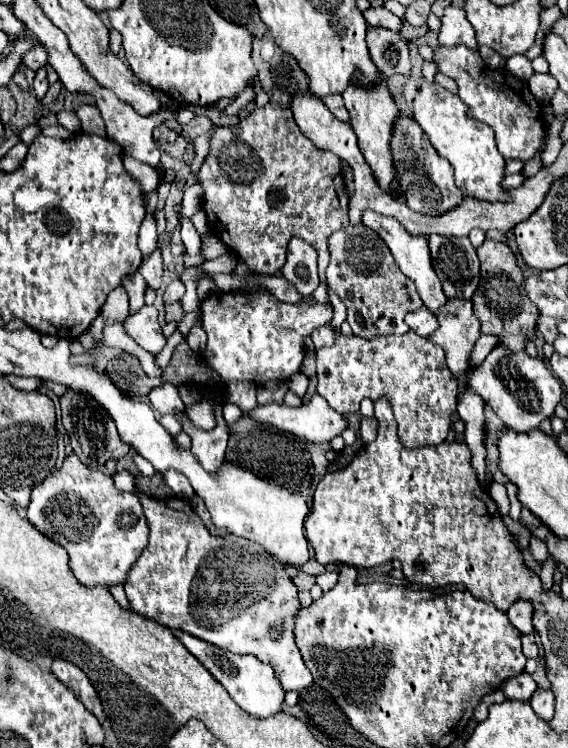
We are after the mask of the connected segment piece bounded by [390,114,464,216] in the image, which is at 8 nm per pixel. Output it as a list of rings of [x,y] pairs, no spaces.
[[[404,114],[396,118],[396,124],[392,128],[390,148],[392,148],[392,162],[396,166],[396,180],[406,194],[406,204],[410,210],[436,216],[458,206],[464,200],[464,192],[460,192],[460,188],[456,188],[454,184],[452,166],[436,152],[426,132],[416,124],[414,118]]]

